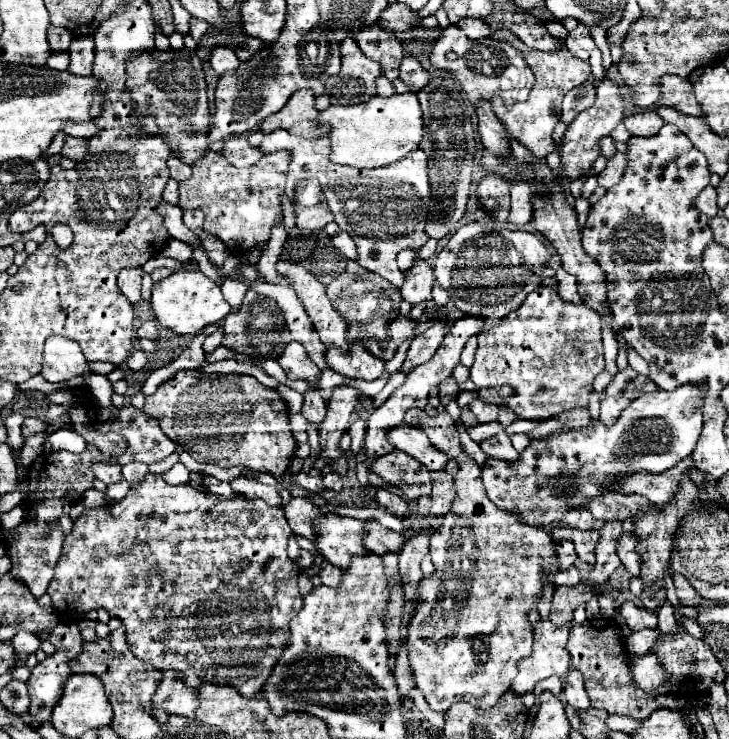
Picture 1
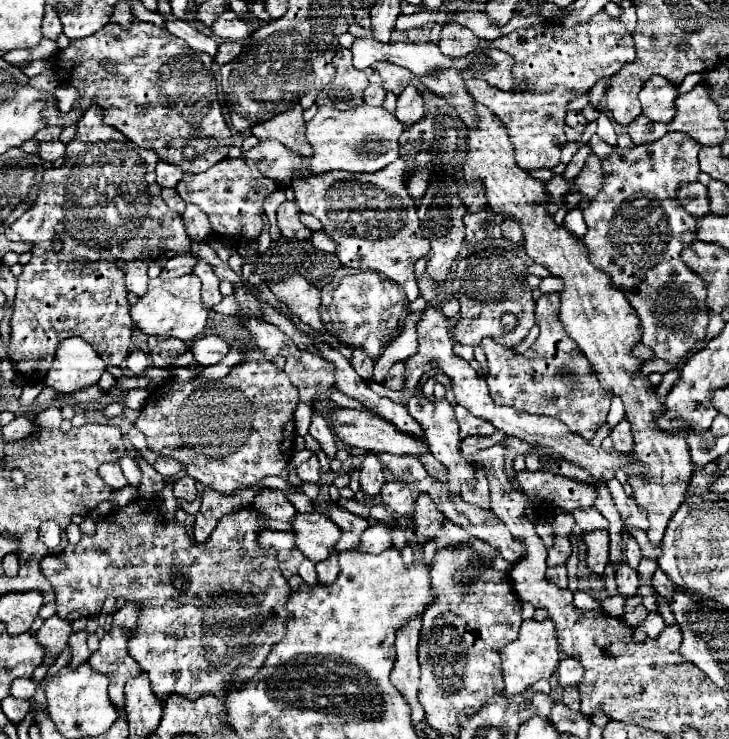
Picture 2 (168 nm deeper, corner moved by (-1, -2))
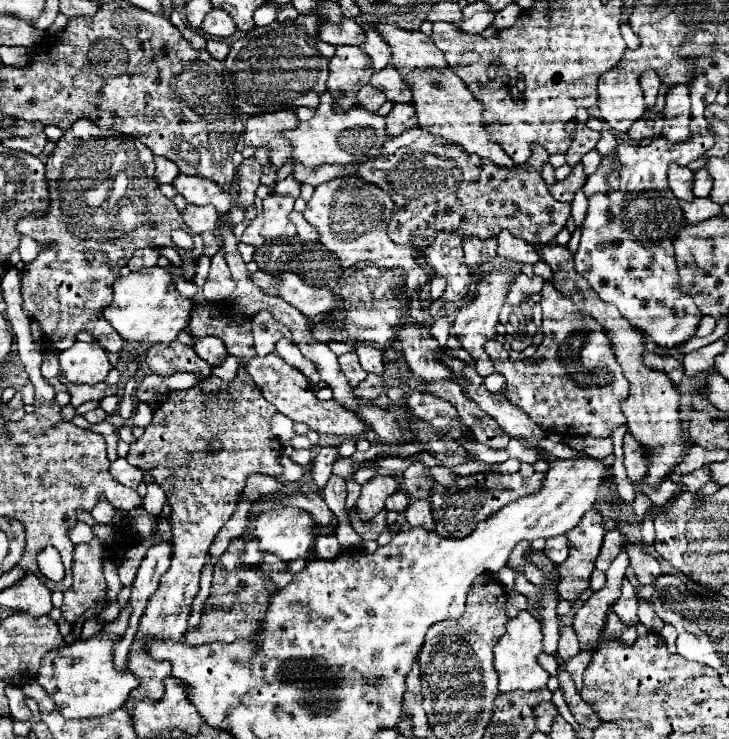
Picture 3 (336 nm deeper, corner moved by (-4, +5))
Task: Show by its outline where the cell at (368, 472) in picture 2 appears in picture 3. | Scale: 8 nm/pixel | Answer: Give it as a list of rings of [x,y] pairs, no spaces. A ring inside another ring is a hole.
[[[376,475],[370,481],[366,481],[362,485],[362,493],[360,499],[356,503],[358,513],[362,519],[370,519],[374,517],[378,511],[384,509],[384,501],[398,489],[396,477],[388,477],[388,475]]]

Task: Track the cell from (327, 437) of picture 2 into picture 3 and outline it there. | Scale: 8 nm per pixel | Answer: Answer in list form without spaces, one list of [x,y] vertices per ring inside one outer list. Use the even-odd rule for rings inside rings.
[[[326,445],[326,447],[318,449],[318,455],[312,461],[312,479],[320,489],[326,485],[328,477],[332,475],[332,465],[334,465],[336,457],[338,457],[338,447]]]

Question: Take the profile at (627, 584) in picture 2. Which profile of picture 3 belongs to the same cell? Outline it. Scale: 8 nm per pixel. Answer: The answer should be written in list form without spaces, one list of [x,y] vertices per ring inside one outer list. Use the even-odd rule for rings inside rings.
[[[626,579],[624,585],[622,585],[622,595],[618,597],[618,601],[616,601],[616,605],[614,605],[614,611],[618,613],[618,617],[620,617],[626,625],[630,625],[630,623],[638,623],[636,609],[638,609],[638,597],[636,597],[634,587],[632,587],[630,581]]]

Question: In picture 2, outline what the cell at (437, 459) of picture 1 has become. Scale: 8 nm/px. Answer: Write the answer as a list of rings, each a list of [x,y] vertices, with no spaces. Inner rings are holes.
[[[335,408],[329,412],[329,420],[333,424],[335,434],[349,446],[369,450],[369,452],[391,452],[391,454],[411,454],[421,456],[429,448],[421,440],[411,440],[411,436],[399,432],[393,424],[385,422],[383,418],[369,414],[369,410],[351,410],[351,408]]]

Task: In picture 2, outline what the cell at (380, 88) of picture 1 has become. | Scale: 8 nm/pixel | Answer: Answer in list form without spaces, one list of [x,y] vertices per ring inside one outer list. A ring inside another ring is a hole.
[[[371,84],[371,86],[367,86],[365,92],[363,92],[363,100],[365,100],[365,104],[369,104],[369,106],[381,106],[383,100],[385,100],[385,90],[379,88],[377,84]]]

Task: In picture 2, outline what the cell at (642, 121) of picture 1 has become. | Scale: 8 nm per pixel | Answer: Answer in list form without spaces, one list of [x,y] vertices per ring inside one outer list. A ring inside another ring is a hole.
[[[641,114],[627,126],[627,134],[635,144],[651,144],[667,134],[667,126],[661,122],[653,122]]]

